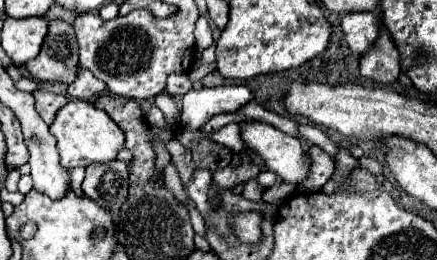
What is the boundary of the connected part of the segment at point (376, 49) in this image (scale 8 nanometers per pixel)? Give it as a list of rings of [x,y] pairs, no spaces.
[[[379,22],[379,38],[361,56],[361,76],[371,78],[377,84],[395,82],[401,72],[401,56],[395,48],[383,22]]]

